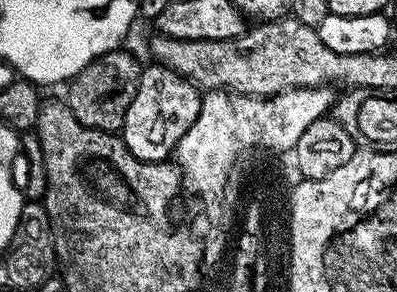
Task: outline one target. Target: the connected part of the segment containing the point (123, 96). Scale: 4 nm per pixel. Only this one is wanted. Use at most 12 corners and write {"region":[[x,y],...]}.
{"region":[[127,48],[97,56],[66,83],[67,107],[119,132],[144,63]]}

